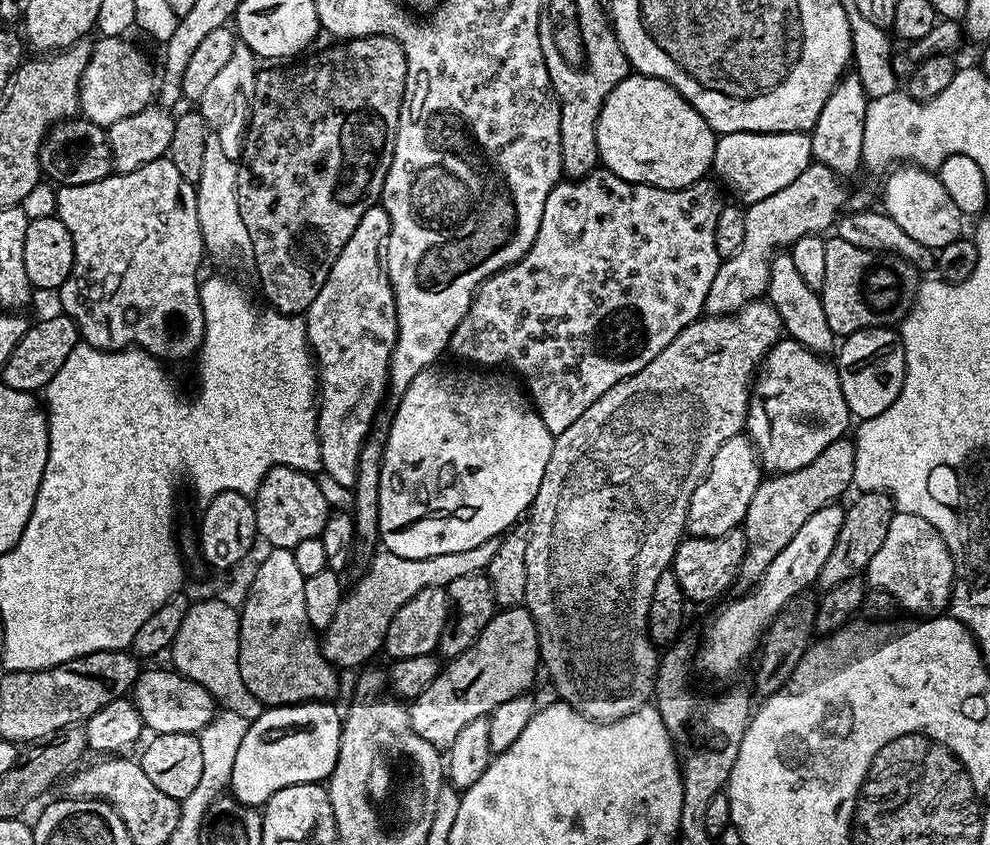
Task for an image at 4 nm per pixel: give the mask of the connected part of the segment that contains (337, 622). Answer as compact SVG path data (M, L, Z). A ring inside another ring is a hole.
M494 539L470 550L458 550L458 554L434 554L434 558L398 558L393 552L377 551L367 563L368 573L357 582L356 589L353 592L351 589L340 601L334 622L330 622L323 633L324 657L340 670L364 666L359 664L366 663L376 651L383 649L386 630L394 614L398 614L414 594L427 588L447 589L448 584L458 578L481 575L499 549L500 540Z

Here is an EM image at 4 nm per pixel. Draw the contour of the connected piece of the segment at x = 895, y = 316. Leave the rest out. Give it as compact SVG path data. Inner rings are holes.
M829 235L824 241L826 246L826 282L818 289L822 310L826 310L826 322L837 337L845 338L864 328L887 328L899 325L904 316L912 309L918 287L918 273L905 260L897 256L887 256L885 252L862 250L846 242L846 238Z

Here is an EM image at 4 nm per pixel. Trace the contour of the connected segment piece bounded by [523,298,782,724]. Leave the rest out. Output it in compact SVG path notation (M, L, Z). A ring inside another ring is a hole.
M767 299L752 300L739 312L727 316L705 315L688 324L678 335L638 374L628 376L618 382L602 398L598 398L562 434L552 441L550 462L546 462L546 470L542 474L542 486L538 486L538 494L530 509L532 524L527 525L528 541L526 542L526 594L523 607L534 618L536 633L540 639L540 662L543 671L548 671L552 684L561 701L576 708L587 720L600 720L604 724L614 722L618 718L626 718L626 714L634 714L634 710L645 707L653 699L656 690L656 665L658 648L648 637L648 615L650 602L654 598L654 586L658 586L658 578L669 571L672 559L682 537L686 532L690 498L694 490L704 481L704 476L714 462L714 454L722 450L722 442L730 442L730 438L741 435L745 431L748 419L748 397L754 384L754 377L763 365L768 351L781 339L782 325L776 307Z

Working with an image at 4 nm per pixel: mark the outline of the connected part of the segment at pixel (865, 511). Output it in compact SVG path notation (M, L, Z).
M860 492L852 505L844 508L842 530L838 530L838 542L834 542L834 550L830 550L830 558L818 574L816 584L827 590L846 582L850 578L860 576L867 569L870 558L878 554L886 533L890 530L890 522L894 515L892 497L887 492Z

